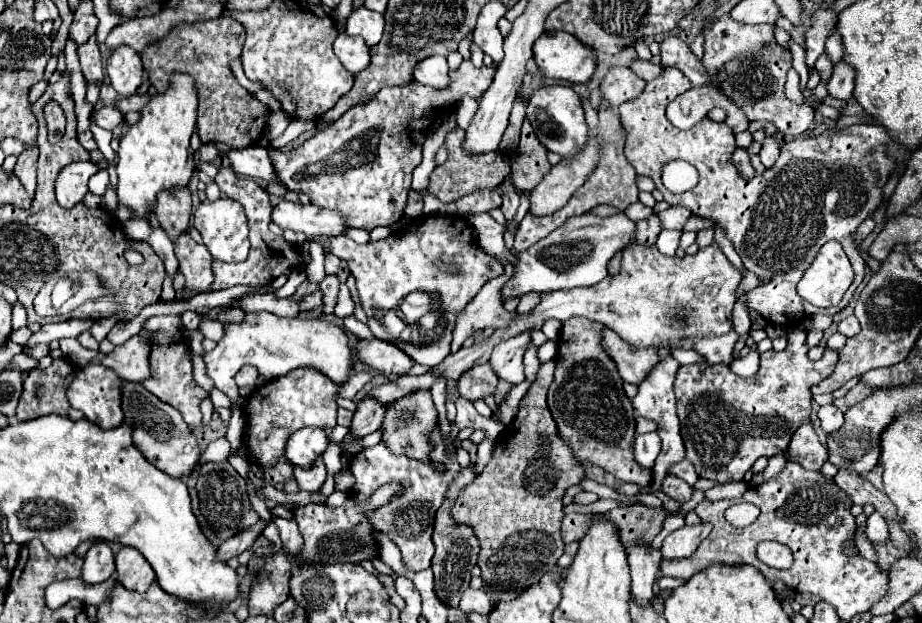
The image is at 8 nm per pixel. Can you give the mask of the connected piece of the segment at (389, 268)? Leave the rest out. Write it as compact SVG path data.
M423 216L423 218L415 218L407 226L395 230L393 234L389 234L385 240L367 242L363 246L355 244L347 236L315 236L315 242L327 244L329 250L335 256L347 260L349 270L351 270L351 274L357 280L357 292L359 292L361 306L363 306L365 314L369 316L367 324L369 324L371 332L375 334L375 338L379 338L379 340L391 340L391 344L397 344L397 340L387 334L385 326L381 324L381 318L377 318L377 316L385 314L391 308L397 308L399 302L407 294L411 294L415 290L423 290L423 292L431 292L431 294L435 294L435 298L439 298L439 306L443 306L443 320L445 320L441 338L437 342L433 342L433 344L427 344L427 346L419 346L419 348L413 346L413 350L403 350L417 364L423 364L423 366L429 366L429 368L437 366L449 354L451 334L453 334L453 328L455 328L455 316L459 316L459 312L463 312L463 308L467 308L467 304L477 296L477 292L483 288L483 284L487 280L497 278L499 274L503 274L503 266L495 258L485 254L479 246L475 246L475 236L471 232L471 226L461 216L455 216L455 218L453 216Z

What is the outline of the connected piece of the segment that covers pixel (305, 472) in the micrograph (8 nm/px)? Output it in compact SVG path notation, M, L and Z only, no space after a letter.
M319 456L311 468L295 468L293 476L299 484L299 488L319 488L325 482L327 468L323 464L323 456Z

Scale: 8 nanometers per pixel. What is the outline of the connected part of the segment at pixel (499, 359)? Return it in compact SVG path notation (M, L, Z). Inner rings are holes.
M523 332L519 336L513 336L513 338L507 338L507 340L501 340L495 348L493 348L493 354L491 354L491 366L495 370L495 374L503 380L507 380L509 384L519 384L525 380L523 376L523 356L525 356L525 350L533 344L531 340L531 334L529 332Z

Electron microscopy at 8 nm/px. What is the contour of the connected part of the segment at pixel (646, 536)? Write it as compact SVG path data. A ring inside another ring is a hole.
M633 504L627 508L615 508L609 512L609 516L617 522L621 530L621 542L625 544L625 548L631 548L635 540L653 542L653 538L663 528L667 510L663 506L651 508L645 504Z

